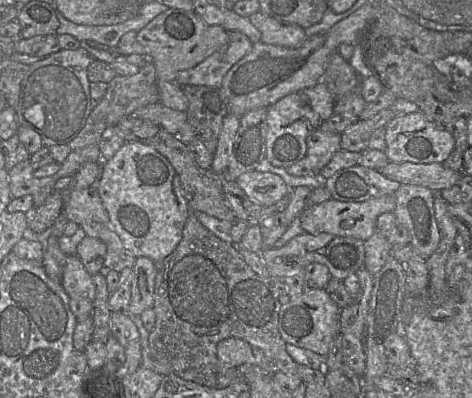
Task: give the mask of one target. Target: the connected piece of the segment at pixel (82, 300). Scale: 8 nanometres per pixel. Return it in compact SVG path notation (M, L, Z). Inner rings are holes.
M68 255L61 284L69 297L69 307L77 318L84 321L92 318L95 285L77 255Z

